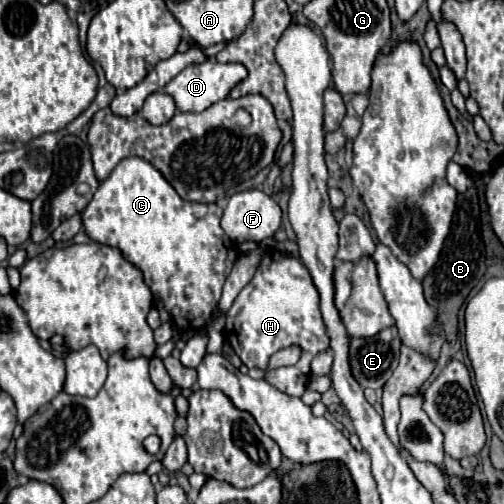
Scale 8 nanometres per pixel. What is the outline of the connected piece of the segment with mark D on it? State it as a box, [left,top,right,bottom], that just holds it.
[165,59,247,111]

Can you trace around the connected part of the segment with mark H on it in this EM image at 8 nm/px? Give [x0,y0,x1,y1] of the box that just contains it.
[223,249,329,397]

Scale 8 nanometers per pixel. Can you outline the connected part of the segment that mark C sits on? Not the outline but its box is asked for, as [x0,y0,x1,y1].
[83,157,237,333]

